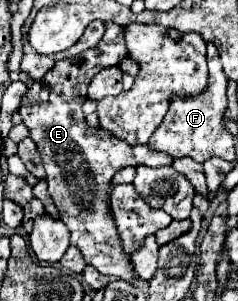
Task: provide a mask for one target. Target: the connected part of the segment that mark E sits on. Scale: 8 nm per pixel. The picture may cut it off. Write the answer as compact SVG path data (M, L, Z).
M107 22L107 30L95 48L55 62L55 66L41 80L33 82L21 100L19 112L41 154L49 194L59 210L59 218L71 232L71 244L77 246L87 264L95 266L101 274L135 282L135 270L131 268L129 256L123 254L123 246L109 210L111 180L115 172L125 166L145 164L151 168L161 168L171 166L173 158L169 154L155 152L149 146L129 146L127 142L111 136L107 130L89 128L81 112L91 78L105 66L117 66L125 56L127 48L123 42L123 28Z

